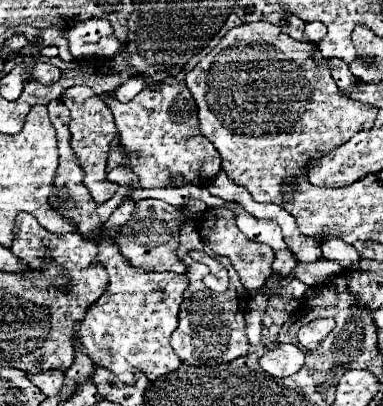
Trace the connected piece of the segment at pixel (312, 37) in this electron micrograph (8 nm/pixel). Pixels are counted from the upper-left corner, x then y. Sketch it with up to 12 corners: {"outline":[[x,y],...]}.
{"outline":[[320,21],[306,23],[304,37],[320,43],[326,35],[326,25]]}

